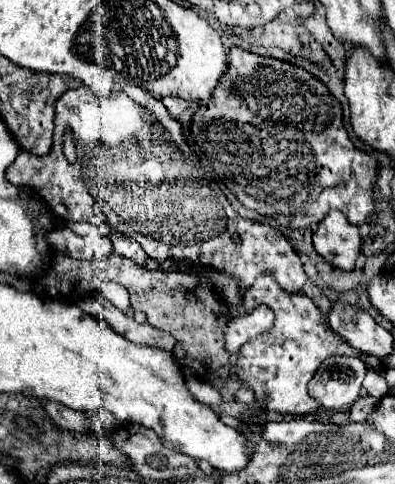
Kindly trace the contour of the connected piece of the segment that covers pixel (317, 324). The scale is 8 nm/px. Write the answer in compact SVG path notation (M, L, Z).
M259 277L243 297L245 313L253 313L255 307L267 305L274 313L273 327L265 333L249 339L237 355L235 373L241 383L245 383L255 393L255 405L251 405L241 417L245 423L253 423L257 413L279 413L279 415L311 415L321 409L313 397L307 393L307 383L319 369L319 365L335 353L357 355L357 351L339 337L331 333L328 320L314 304L303 294L288 293L271 277Z

